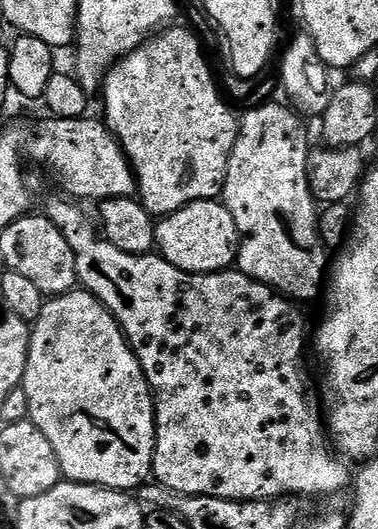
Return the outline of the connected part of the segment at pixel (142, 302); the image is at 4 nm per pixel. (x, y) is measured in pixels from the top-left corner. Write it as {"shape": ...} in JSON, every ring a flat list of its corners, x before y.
{"shape":[[67,197,62,198,63,199,51,199,48,201,47,208,45,208,47,219,53,221,53,225,57,225,57,229,61,229,61,233,65,233,65,241,69,241,69,249,73,249,73,257,77,261,79,283,82,284,86,290,90,291,92,295,97,296,97,298,115,314,115,320,119,322,119,328,123,330,123,335,127,339,128,345,131,346,132,353,137,357,137,361,145,373,147,384,151,387,151,394,155,396,155,462,153,464,153,475,157,482,161,485,165,485,170,491,176,491,182,495,204,495,205,497,225,497,226,499,277,499,280,497,304,497,303,495,335,495,338,491,345,490,346,487,348,490,353,483,353,471,347,468,348,460,340,457,333,450,332,444,329,442,328,432,325,430,324,420,321,418,320,408,317,406,317,403,317,408,315,408,315,403,311,400,311,379,307,376,306,369,303,368,303,354,306,353,307,347,309,351,309,327,307,331,306,325,303,324,302,313,295,308,298,306,296,306,292,300,280,295,278,291,265,286,263,283,258,283,255,279,250,279,249,276,243,274,243,272,238,269,215,271,212,275,190,275,188,271,177,269,171,262,164,259,163,256,158,253,148,253,146,255,130,255,129,253,125,253,121,249,114,247,111,243,108,243,106,239,97,237,96,224,94,222,91,224,90,221,87,220,87,215,79,208,82,206,80,206,78,202,72,201]]}

